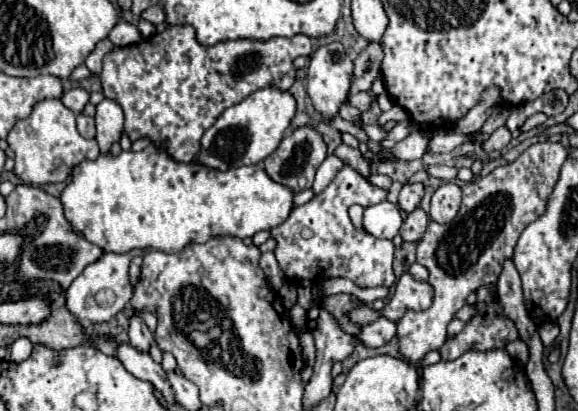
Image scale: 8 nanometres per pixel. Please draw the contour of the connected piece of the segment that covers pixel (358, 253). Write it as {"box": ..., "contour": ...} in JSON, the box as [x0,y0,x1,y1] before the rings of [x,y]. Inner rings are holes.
{"box":[270,165,396,289],"contour":[[[348,165],[342,167],[322,193],[314,195],[314,199],[310,199],[306,205],[294,207],[290,217],[270,231],[272,239],[276,241],[274,255],[286,279],[292,285],[298,285],[300,281],[320,285],[324,279],[346,277],[362,289],[378,285],[392,287],[396,283],[396,275],[392,269],[394,243],[380,241],[364,229],[358,229],[348,215],[350,205],[362,205],[366,209],[370,205],[382,203],[386,197],[386,189],[374,187]]]}

